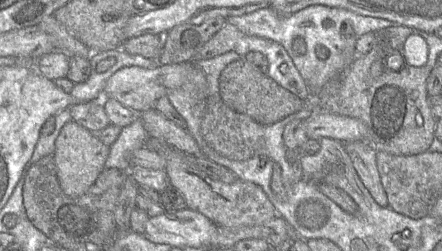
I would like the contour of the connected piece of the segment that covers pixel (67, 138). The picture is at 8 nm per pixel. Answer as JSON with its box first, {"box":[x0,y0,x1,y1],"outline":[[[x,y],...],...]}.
{"box":[55,121,110,197],"outline":[[[70,121],[60,131],[55,142],[57,176],[63,192],[70,197],[85,194],[105,168],[110,146],[105,145],[95,133]]]}

